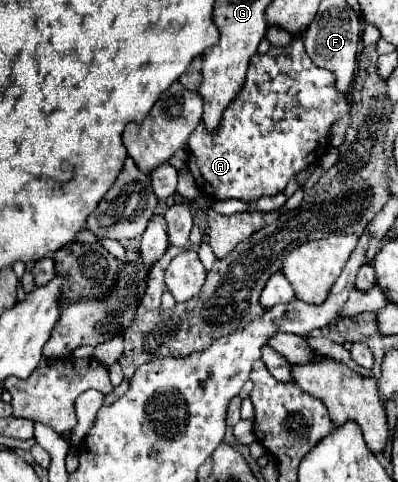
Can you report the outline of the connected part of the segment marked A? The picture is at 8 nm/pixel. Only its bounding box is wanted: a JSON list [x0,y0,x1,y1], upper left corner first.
[188,32,352,202]

